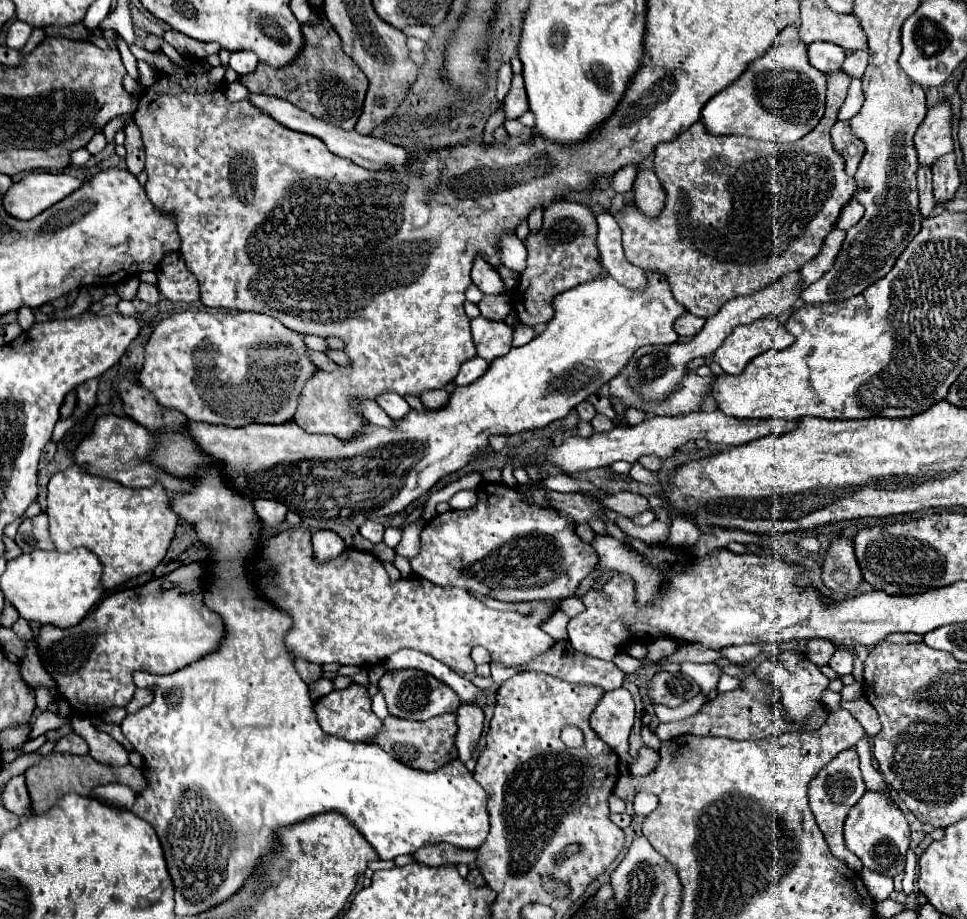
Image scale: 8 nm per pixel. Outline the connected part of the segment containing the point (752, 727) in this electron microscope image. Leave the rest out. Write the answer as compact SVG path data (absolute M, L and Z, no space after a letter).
M750 675L736 691L718 695L715 699L707 701L694 717L688 717L684 721L676 721L676 723L660 723L656 729L656 735L664 741L670 741L670 739L684 735L684 733L714 735L714 737L728 737L728 739L736 739L736 741L746 741L746 739L774 737L774 735L780 735L784 731L813 731L818 729L828 717L828 709L822 705L822 709L816 709L816 713L810 715L806 727L800 729L800 727L786 721L785 711L780 703L781 695L773 685L762 683Z

